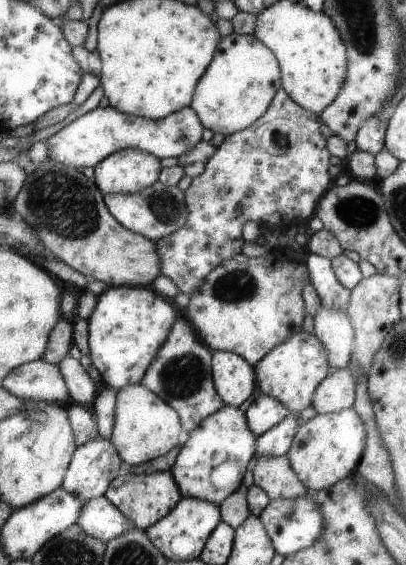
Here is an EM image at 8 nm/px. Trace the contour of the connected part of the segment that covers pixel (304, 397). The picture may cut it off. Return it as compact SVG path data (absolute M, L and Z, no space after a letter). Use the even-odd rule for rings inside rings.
M302 327L301 331L287 335L281 343L277 343L277 346L273 347L273 350L269 351L269 354L266 354L254 367L261 393L271 395L288 411L297 413L312 404L316 388L332 372L328 365L325 347L312 332L307 332Z

